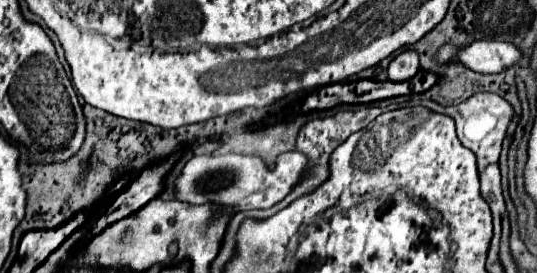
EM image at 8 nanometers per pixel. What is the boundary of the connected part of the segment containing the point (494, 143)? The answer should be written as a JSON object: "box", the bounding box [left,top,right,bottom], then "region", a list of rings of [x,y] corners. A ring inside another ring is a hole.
{"box":[438,93,514,197],"region":[[[476,93],[470,99],[458,103],[458,105],[448,105],[438,111],[442,115],[448,115],[456,123],[456,135],[464,147],[470,147],[470,151],[476,155],[476,165],[478,165],[478,175],[480,175],[480,191],[484,197],[502,197],[500,191],[500,169],[498,169],[498,157],[502,149],[502,139],[506,135],[506,129],[512,121],[514,109],[512,105],[502,99],[496,93]]]}

